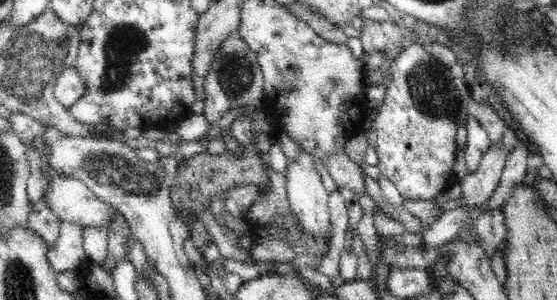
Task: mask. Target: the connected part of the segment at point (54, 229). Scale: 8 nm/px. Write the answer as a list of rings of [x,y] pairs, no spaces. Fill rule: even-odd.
[[[46,196],[32,205],[32,209],[28,213],[29,227],[42,238],[48,248],[52,247],[60,233],[60,222],[61,219],[50,210]]]

